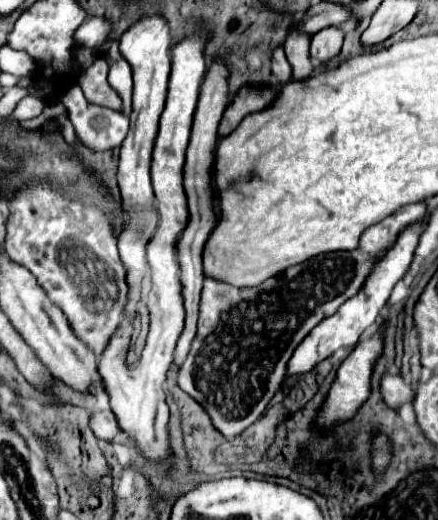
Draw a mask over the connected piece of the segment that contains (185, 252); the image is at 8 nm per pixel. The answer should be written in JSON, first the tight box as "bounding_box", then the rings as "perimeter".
{"bounding_box":[174,63,226,365],"perimeter":[[[222,63],[212,65],[212,71],[206,75],[206,81],[200,91],[198,109],[194,113],[194,127],[190,135],[190,147],[186,151],[186,167],[184,167],[184,189],[188,197],[188,209],[190,209],[190,221],[184,229],[180,243],[178,243],[178,263],[180,263],[180,283],[182,283],[182,297],[184,297],[184,311],[186,311],[186,323],[178,337],[178,345],[174,351],[174,361],[182,365],[190,351],[190,343],[196,335],[196,315],[198,315],[198,303],[200,303],[200,291],[204,281],[202,271],[202,249],[204,243],[212,231],[212,225],[216,221],[212,211],[212,189],[210,189],[210,165],[212,165],[212,151],[218,139],[218,123],[222,119],[226,107],[226,69]]]}

